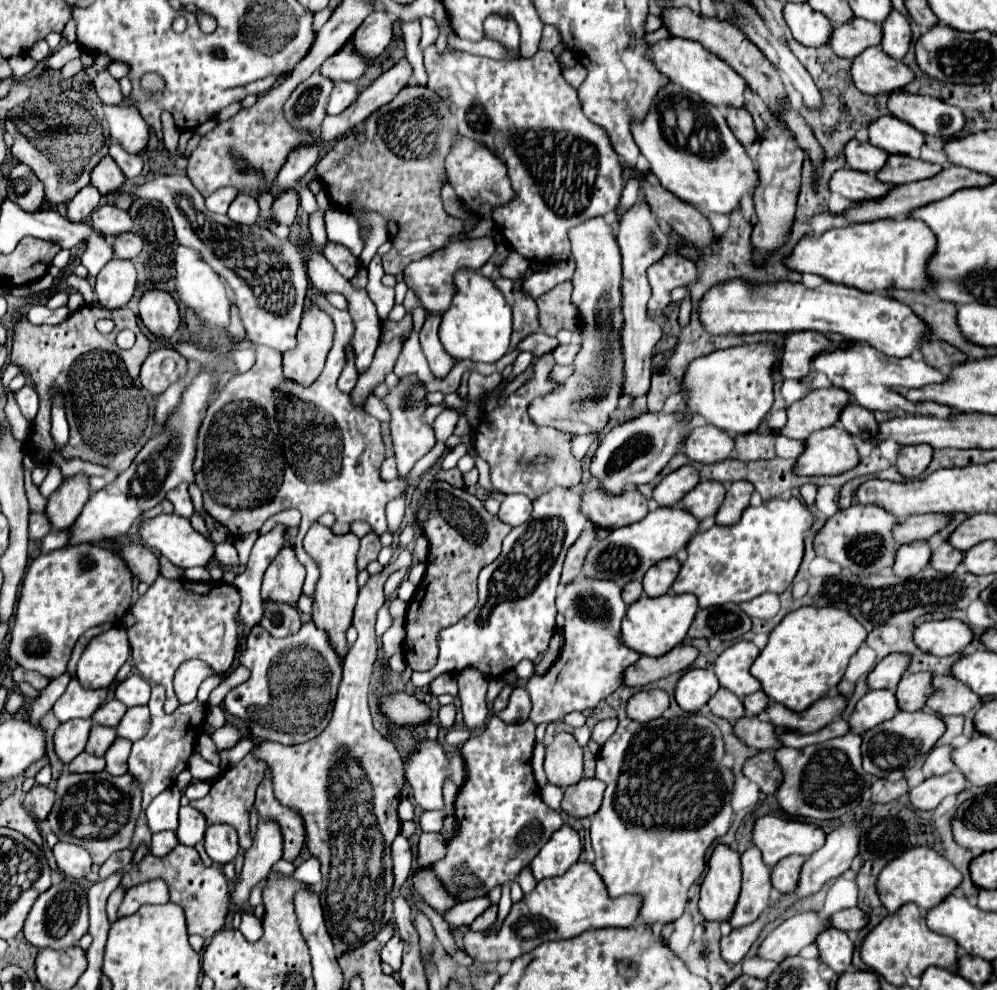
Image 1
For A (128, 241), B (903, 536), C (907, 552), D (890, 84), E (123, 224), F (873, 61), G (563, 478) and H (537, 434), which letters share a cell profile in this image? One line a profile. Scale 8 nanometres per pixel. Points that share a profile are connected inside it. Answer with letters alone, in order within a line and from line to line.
A
B
C
D F
E
G H

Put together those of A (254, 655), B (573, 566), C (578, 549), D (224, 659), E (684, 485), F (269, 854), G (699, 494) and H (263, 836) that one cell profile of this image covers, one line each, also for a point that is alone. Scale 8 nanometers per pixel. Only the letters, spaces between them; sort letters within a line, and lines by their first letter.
A
B C
D
E
F H
G

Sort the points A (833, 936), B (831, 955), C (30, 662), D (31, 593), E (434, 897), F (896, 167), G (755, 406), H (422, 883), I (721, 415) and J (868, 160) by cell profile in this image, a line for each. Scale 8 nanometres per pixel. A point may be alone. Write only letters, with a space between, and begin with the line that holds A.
A B
C D
E H
F
G I
J

